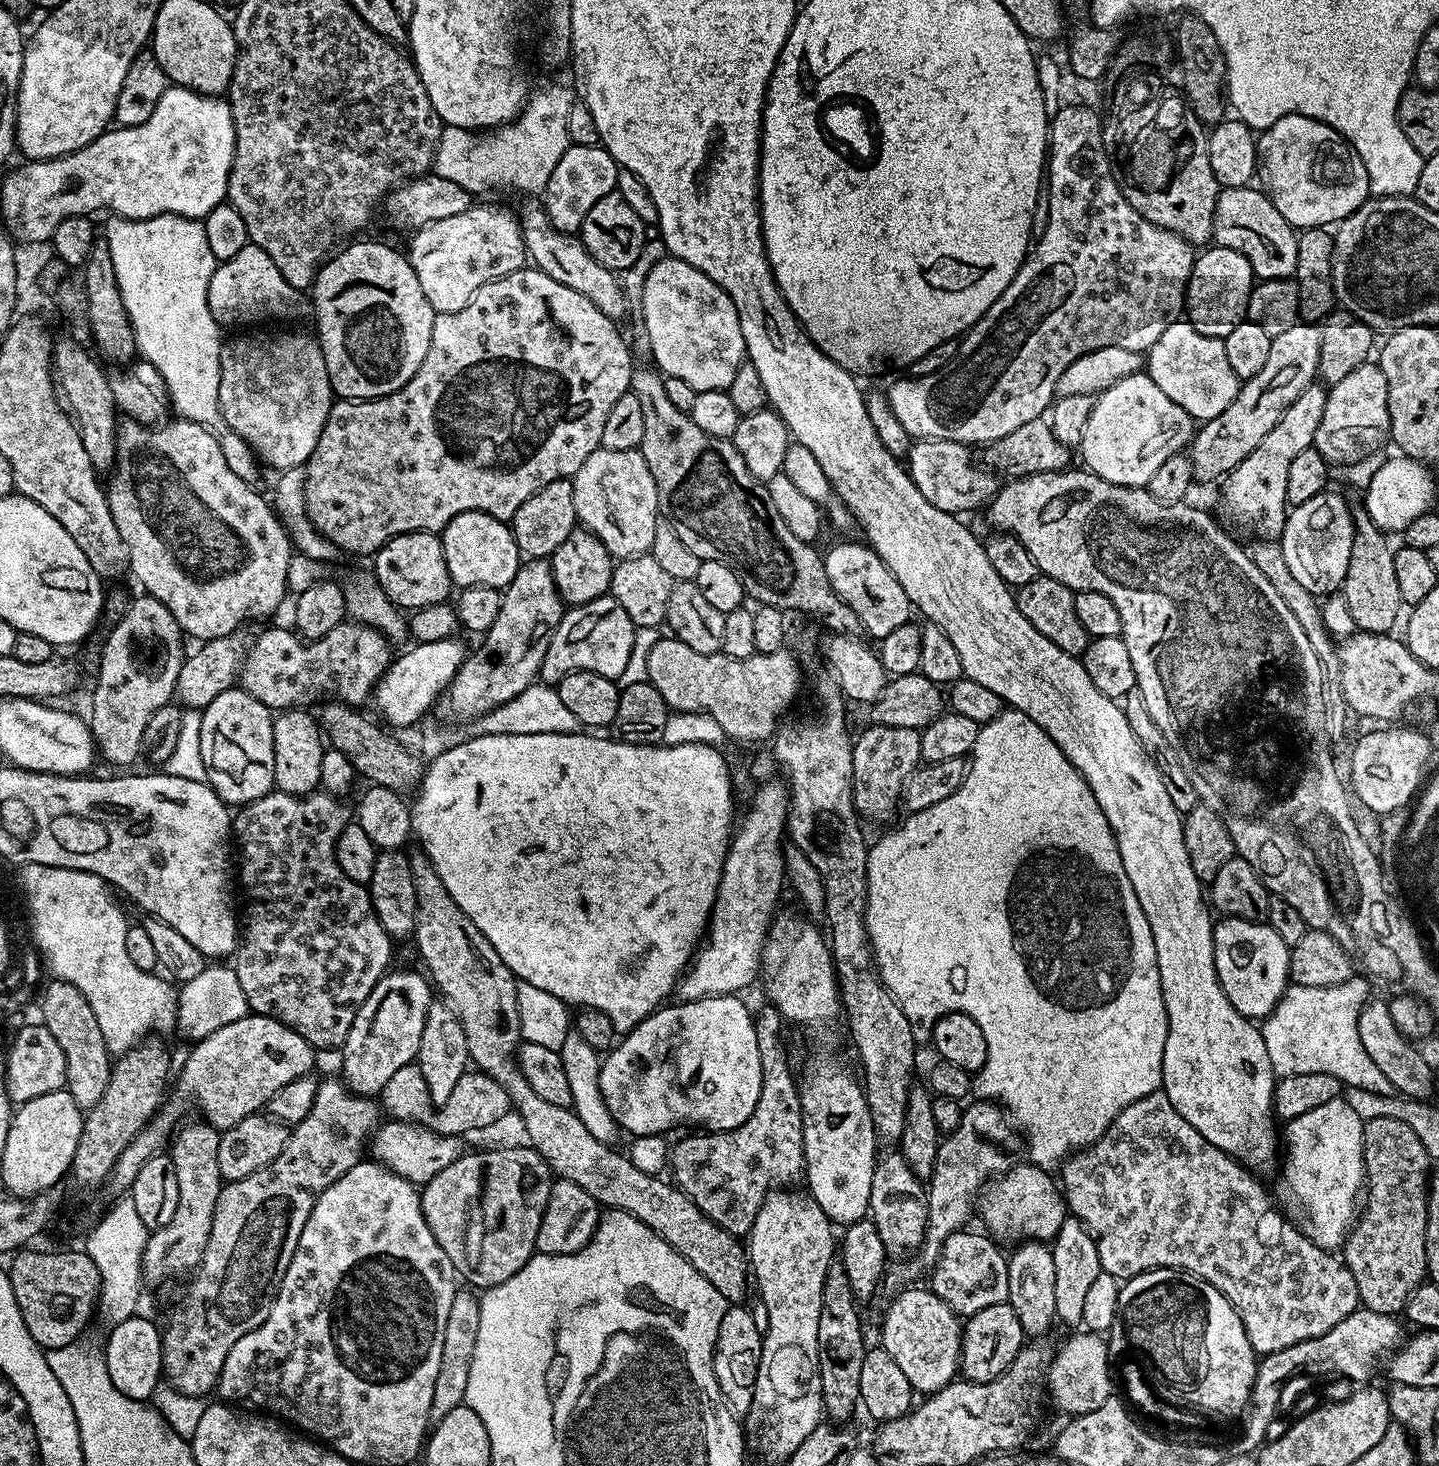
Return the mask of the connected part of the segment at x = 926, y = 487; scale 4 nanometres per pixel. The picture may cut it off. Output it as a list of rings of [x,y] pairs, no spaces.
[[[913,439],[912,450],[906,457],[908,476],[922,490],[922,498],[953,514],[965,514],[975,508],[983,509],[989,500],[995,498],[998,491],[998,479],[995,471],[972,464],[973,449],[967,444],[949,440]]]

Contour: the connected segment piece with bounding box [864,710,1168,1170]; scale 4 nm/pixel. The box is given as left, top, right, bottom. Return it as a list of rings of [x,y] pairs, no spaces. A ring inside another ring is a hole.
[[[1015,710],[1001,711],[1000,715],[995,716],[989,724],[980,725],[980,733],[966,764],[962,786],[958,786],[958,790],[954,790],[950,798],[942,798],[942,802],[934,802],[934,806],[926,806],[926,810],[918,810],[905,817],[901,828],[886,833],[876,845],[873,843],[868,849],[868,905],[864,921],[868,927],[868,943],[872,945],[872,954],[876,958],[876,968],[880,971],[882,982],[890,990],[890,994],[898,1002],[898,1006],[904,1011],[908,1021],[912,1023],[913,1029],[931,1029],[932,1025],[941,1020],[947,1012],[964,1012],[970,1018],[974,1018],[978,1026],[982,1026],[982,1034],[986,1034],[989,1057],[993,1061],[1001,1060],[1002,1063],[1008,1064],[1008,1088],[1004,1084],[994,1085],[990,1093],[991,1099],[1006,1106],[1011,1119],[1015,1123],[1017,1120],[1021,1130],[1028,1135],[1027,1159],[1040,1168],[1059,1169],[1073,1152],[1089,1148],[1098,1138],[1102,1138],[1110,1122],[1118,1118],[1123,1108],[1138,1102],[1138,1098],[1146,1098],[1146,1094],[1161,1091],[1162,1088],[1162,1054],[1166,1050],[1168,1019],[1166,1018],[1166,1002],[1162,1002],[1162,982],[1158,978],[1158,954],[1154,950],[1154,934],[1150,934],[1150,922],[1146,922],[1146,914],[1142,914],[1138,894],[1134,894],[1134,886],[1130,886],[1130,878],[1126,878],[1126,866],[1122,866],[1122,854],[1118,854],[1116,836],[1110,830],[1106,822],[1106,814],[1102,814],[1102,806],[1098,806],[1090,786],[1084,781],[1080,771],[1068,761],[1066,754],[1062,754],[1060,747],[1050,738],[1050,734],[1046,734],[1046,730],[1042,730],[1042,726],[1038,726],[1038,722],[1026,718],[1026,714]]]

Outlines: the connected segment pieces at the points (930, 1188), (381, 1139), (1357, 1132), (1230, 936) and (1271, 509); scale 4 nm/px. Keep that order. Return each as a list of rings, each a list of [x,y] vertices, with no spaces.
[[[988,1098],[971,1104],[963,1109],[958,1128],[941,1139],[932,1179],[926,1184],[928,1225],[924,1245],[918,1253],[918,1260],[925,1266],[936,1263],[946,1238],[961,1231],[967,1225],[964,1223],[974,1216],[974,1205],[985,1185],[993,1178],[1009,1172],[1014,1163],[1011,1150],[1004,1144],[996,1144],[999,1140],[1008,1140],[1012,1136],[1011,1130],[1008,1129],[1010,1120],[1005,1109]]]
[[[388,1118],[370,1137],[370,1156],[375,1163],[383,1164],[411,1184],[423,1186],[430,1182],[430,1178],[434,1178],[434,1174],[446,1170],[450,1162],[465,1155],[464,1142],[459,1136],[443,1136],[421,1124],[407,1124],[404,1120]]]
[[[1337,1098],[1324,1105],[1309,1110],[1298,1118],[1287,1121],[1282,1132],[1282,1164],[1284,1160],[1284,1188],[1288,1196],[1300,1207],[1302,1215],[1308,1219],[1306,1235],[1319,1248],[1336,1250],[1343,1245],[1348,1233],[1354,1227],[1358,1216],[1358,1202],[1356,1195],[1361,1195],[1365,1187],[1365,1173],[1363,1160],[1363,1120],[1354,1114],[1353,1108],[1348,1106],[1343,1098]]]
[[[1233,916],[1217,919],[1212,937],[1218,982],[1226,998],[1230,998],[1230,1006],[1253,1022],[1268,1017],[1290,985],[1290,945],[1282,942],[1282,938],[1278,938],[1267,922],[1246,922]]]
[[[1314,382],[1286,406],[1286,414],[1258,442],[1258,446],[1231,472],[1223,481],[1224,493],[1220,500],[1224,503],[1224,512],[1232,520],[1253,528],[1260,538],[1280,538],[1283,534],[1284,521],[1289,516],[1290,505],[1286,498],[1286,477],[1290,474],[1290,466],[1294,458],[1302,454],[1302,450],[1313,447],[1316,443],[1316,431],[1322,422],[1322,414],[1326,410],[1328,388],[1323,383]]]

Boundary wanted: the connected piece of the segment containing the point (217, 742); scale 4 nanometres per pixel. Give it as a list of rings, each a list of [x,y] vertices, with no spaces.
[[[240,686],[228,688],[200,712],[200,749],[208,775],[207,783],[211,784],[212,789],[220,795],[225,804],[229,806],[250,804],[276,788],[273,719],[273,709],[267,708]]]

